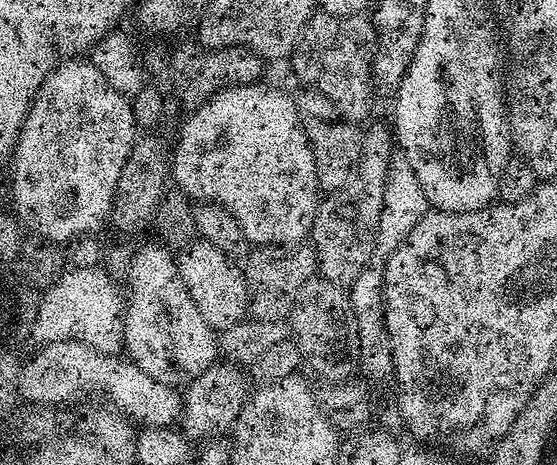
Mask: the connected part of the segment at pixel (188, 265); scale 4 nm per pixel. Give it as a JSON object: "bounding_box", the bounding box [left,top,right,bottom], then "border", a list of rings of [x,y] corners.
{"bounding_box":[178,240,248,331],"border":[[[197,240],[179,255],[178,265],[182,280],[186,284],[186,292],[190,292],[190,300],[198,304],[202,320],[206,320],[206,324],[213,331],[224,331],[246,318],[248,293],[244,271],[231,257],[222,253],[214,244]]]}

